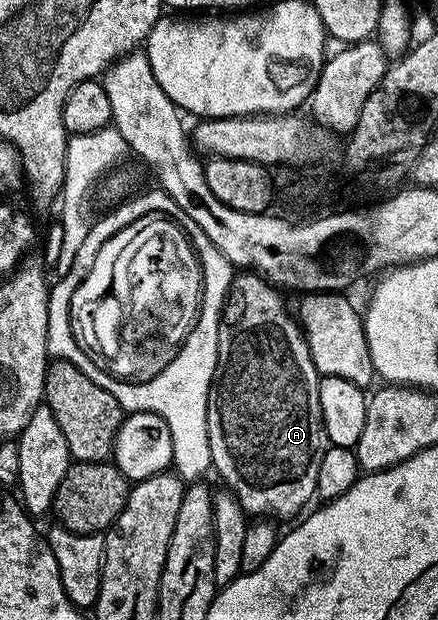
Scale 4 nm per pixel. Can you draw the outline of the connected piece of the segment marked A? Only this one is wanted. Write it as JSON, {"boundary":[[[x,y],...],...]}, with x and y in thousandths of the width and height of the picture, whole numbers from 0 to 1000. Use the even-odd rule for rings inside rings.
{"boundary":[[[589,442],[534,447],[502,513],[495,590],[473,644],[482,755],[500,760],[557,826],[582,835],[680,834],[721,798],[724,758],[733,758],[733,739],[751,719],[728,647],[733,608],[685,518],[653,503],[644,476],[630,460]]]}

